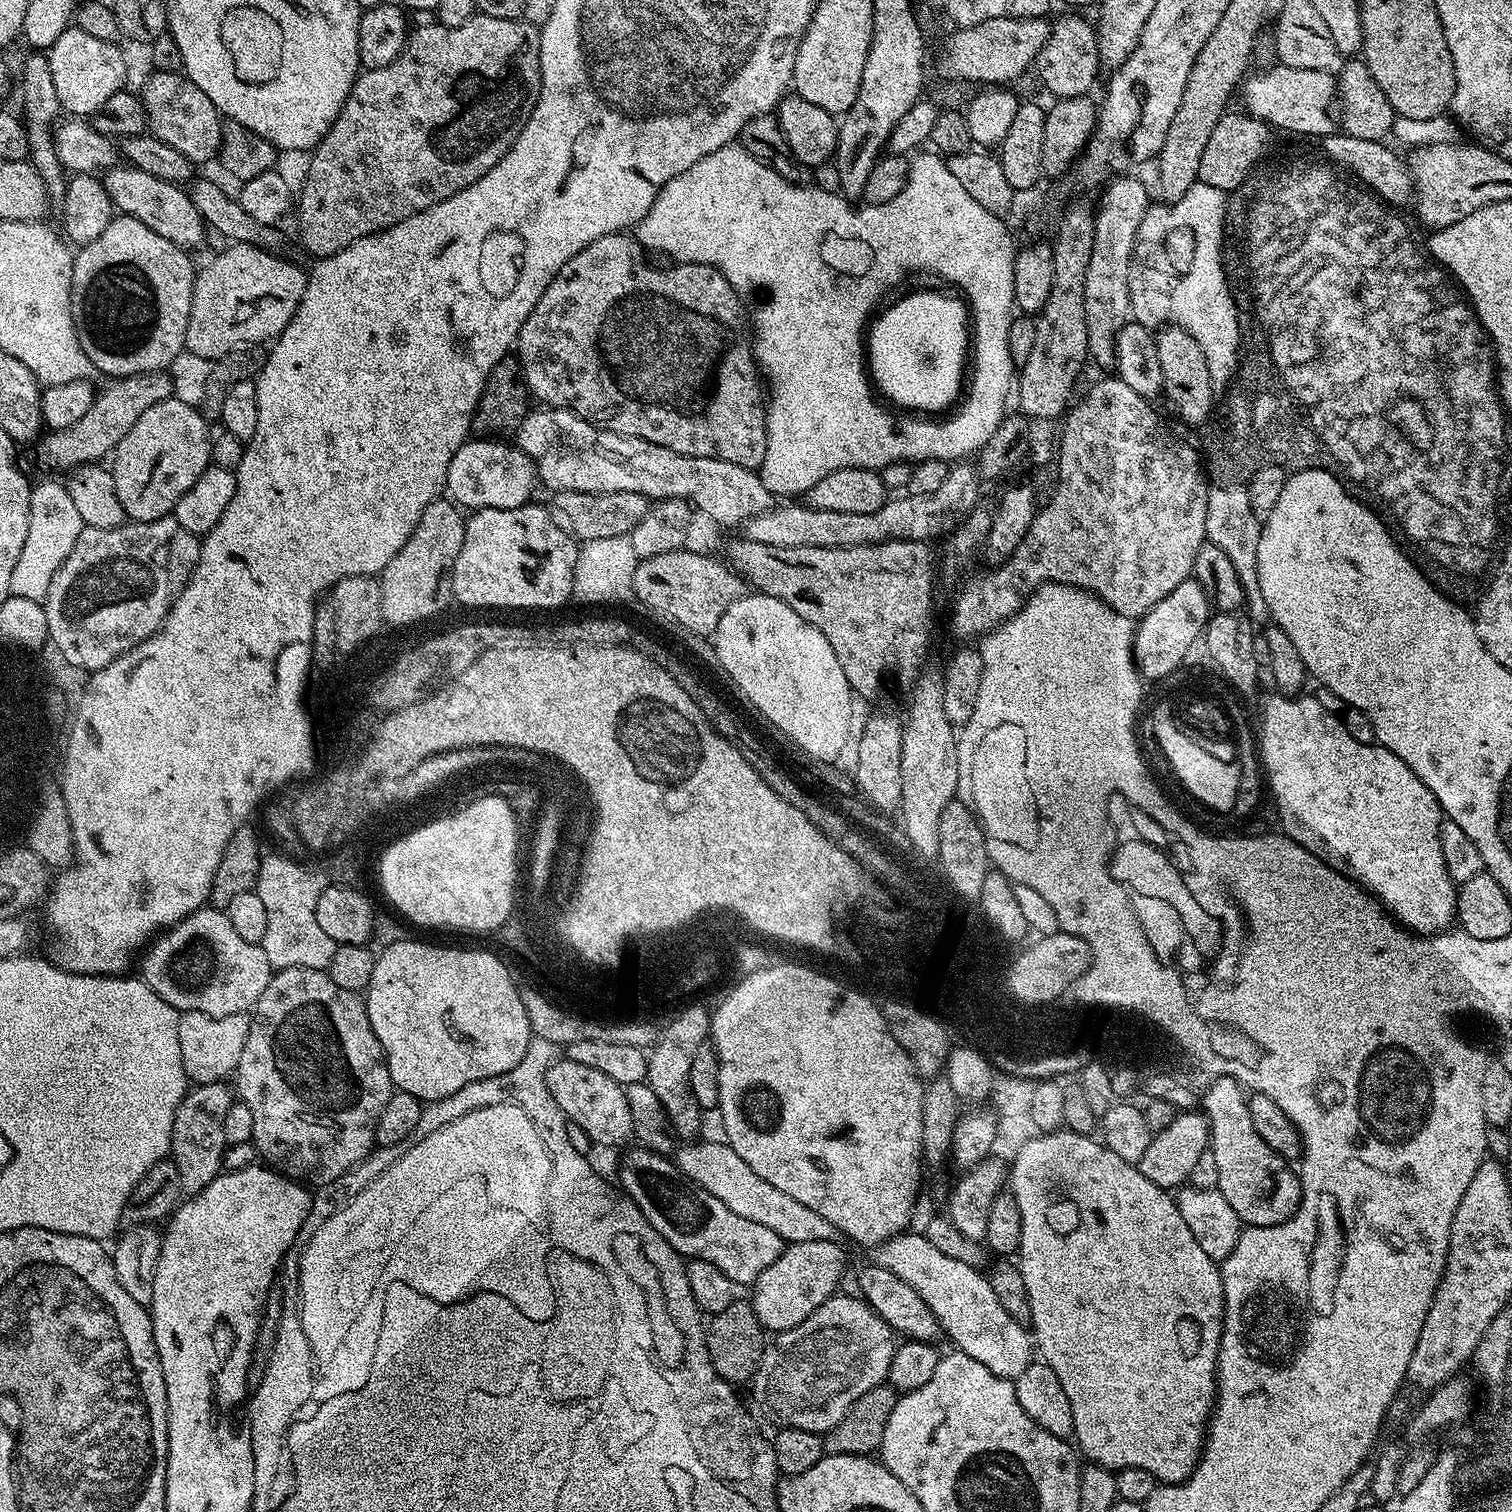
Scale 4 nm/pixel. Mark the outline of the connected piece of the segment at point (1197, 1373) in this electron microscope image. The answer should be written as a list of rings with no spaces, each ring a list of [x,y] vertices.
[[[1057,1130],[1055,1132],[1045,1132],[1037,1134],[1032,1140],[1026,1142],[1020,1147],[1016,1156],[1010,1160],[1010,1191],[1012,1196],[1018,1202],[1018,1210],[1022,1214],[1022,1242],[1018,1253],[1018,1263],[1022,1282],[1026,1282],[1026,1294],[1030,1298],[1030,1310],[1032,1311],[1032,1323],[1030,1325],[1031,1335],[1034,1337],[1035,1347],[1042,1355],[1043,1363],[1058,1374],[1058,1382],[1062,1382],[1062,1390],[1066,1390],[1066,1398],[1070,1402],[1070,1410],[1074,1410],[1074,1440],[1078,1445],[1079,1451],[1093,1464],[1100,1464],[1104,1468],[1119,1470],[1121,1468],[1141,1468],[1150,1473],[1150,1475],[1160,1484],[1182,1484],[1188,1479],[1188,1476],[1195,1470],[1196,1463],[1200,1461],[1200,1454],[1204,1450],[1204,1438],[1206,1435],[1206,1425],[1212,1418],[1212,1409],[1216,1402],[1216,1359],[1220,1349],[1220,1339],[1224,1329],[1224,1291],[1222,1290],[1222,1278],[1220,1277],[1220,1265],[1217,1261],[1209,1258],[1202,1251],[1202,1246],[1194,1242],[1194,1234],[1190,1234],[1190,1226],[1186,1226],[1186,1221],[1182,1219],[1182,1214],[1178,1214],[1173,1193],[1171,1191],[1154,1186],[1146,1174],[1142,1174],[1139,1167],[1135,1164],[1127,1164],[1114,1150],[1110,1150],[1099,1139],[1092,1136],[1083,1136],[1077,1132],[1067,1130]]]

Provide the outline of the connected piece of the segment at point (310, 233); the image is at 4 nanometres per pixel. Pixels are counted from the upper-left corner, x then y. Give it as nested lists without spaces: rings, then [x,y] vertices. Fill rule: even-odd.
[[[477,14],[465,22],[463,26],[442,26],[435,22],[424,24],[421,28],[413,27],[408,34],[404,48],[384,68],[369,68],[357,75],[354,86],[338,114],[338,118],[330,126],[330,130],[311,149],[312,161],[308,164],[308,173],[304,176],[304,185],[298,188],[298,212],[300,208],[300,240],[312,258],[323,258],[338,254],[338,250],[346,250],[358,238],[374,236],[376,233],[434,206],[438,202],[446,202],[454,194],[466,190],[482,174],[486,174],[514,146],[518,134],[522,134],[522,126],[530,118],[534,106],[540,97],[540,28],[528,24],[525,20],[507,20]]]

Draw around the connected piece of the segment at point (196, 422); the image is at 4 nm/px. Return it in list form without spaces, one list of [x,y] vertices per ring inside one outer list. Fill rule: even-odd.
[[[177,398],[150,406],[130,426],[126,438],[118,442],[110,454],[110,471],[114,478],[114,494],[122,502],[122,510],[129,521],[141,524],[154,522],[175,513],[178,498],[198,482],[198,478],[212,464],[213,433],[208,433],[209,421],[195,404]]]

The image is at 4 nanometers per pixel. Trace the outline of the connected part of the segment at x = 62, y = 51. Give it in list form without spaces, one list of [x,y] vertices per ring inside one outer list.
[[[69,26],[57,36],[46,55],[50,62],[50,75],[54,78],[54,90],[58,90],[58,102],[65,113],[76,118],[91,118],[103,109],[110,94],[125,87],[124,75],[128,68],[120,53],[119,43],[93,38],[86,30]]]

